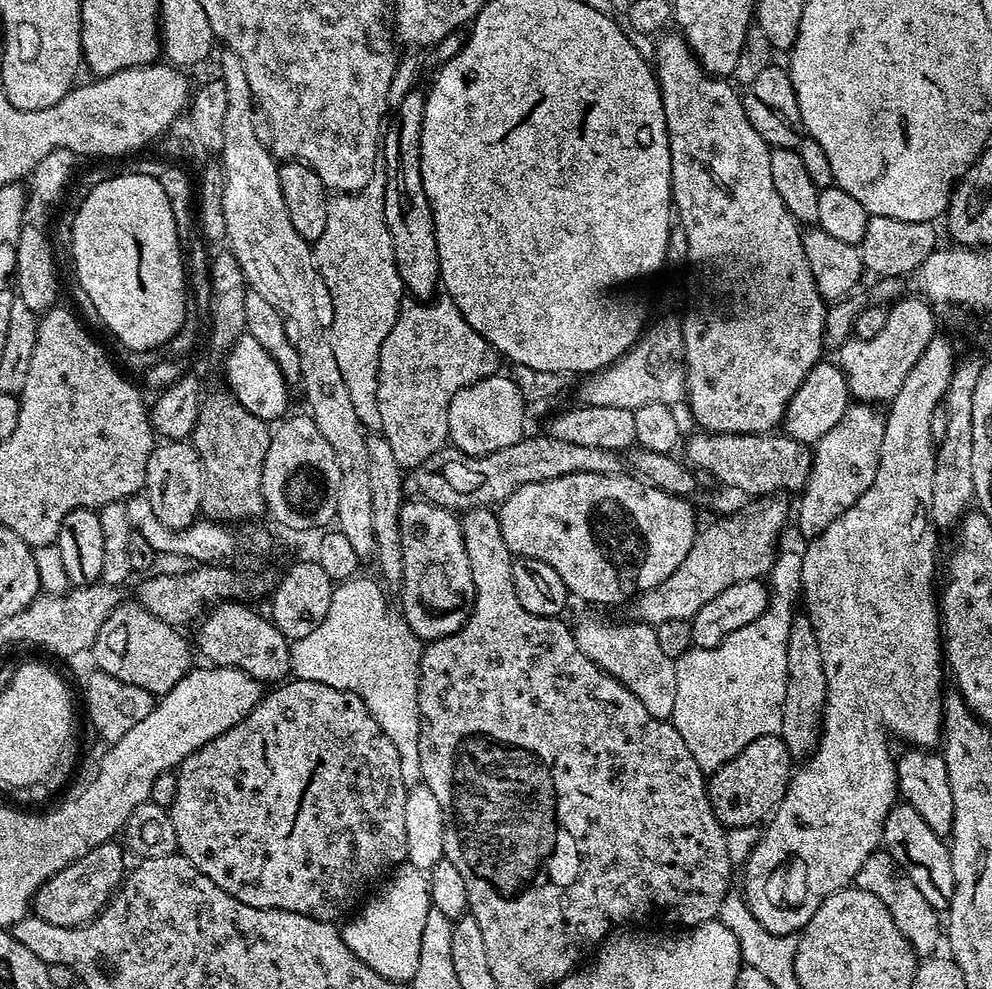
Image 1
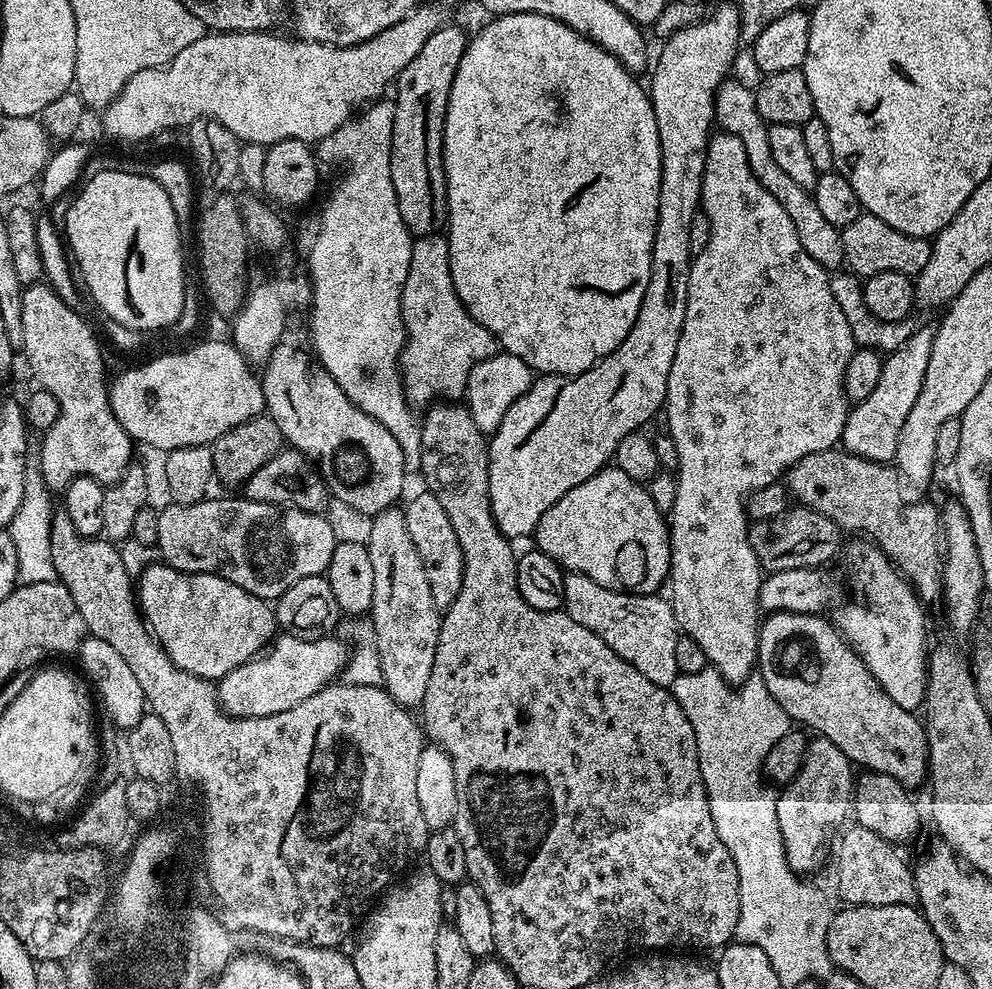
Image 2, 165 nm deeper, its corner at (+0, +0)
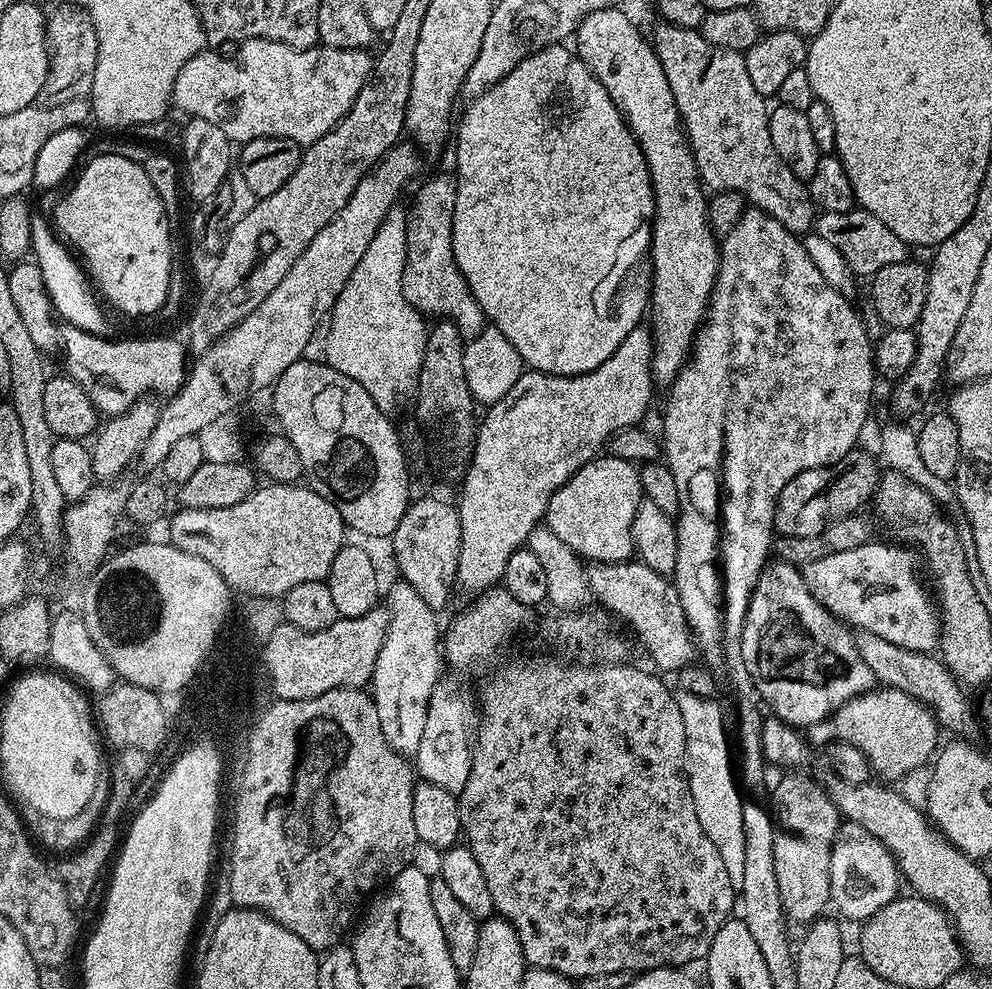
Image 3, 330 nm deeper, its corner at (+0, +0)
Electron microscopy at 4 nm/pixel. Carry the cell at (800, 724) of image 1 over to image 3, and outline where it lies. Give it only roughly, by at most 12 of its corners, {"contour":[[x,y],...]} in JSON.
{"contour":[[784,774],[772,792],[774,872],[789,921],[829,907],[840,812]]}

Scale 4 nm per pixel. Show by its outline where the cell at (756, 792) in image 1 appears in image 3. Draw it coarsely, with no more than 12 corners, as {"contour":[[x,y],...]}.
{"contour":[[880,686],[807,725],[814,748],[858,746],[881,781],[938,748],[928,705]]}

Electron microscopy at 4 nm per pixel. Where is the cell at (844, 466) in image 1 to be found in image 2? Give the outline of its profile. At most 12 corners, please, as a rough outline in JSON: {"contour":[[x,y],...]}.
{"contour":[[935,331],[884,356],[878,386],[851,405],[843,451],[895,461]]}

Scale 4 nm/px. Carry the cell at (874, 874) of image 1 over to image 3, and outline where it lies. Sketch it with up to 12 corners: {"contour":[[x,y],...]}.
{"contour":[[841,823],[830,854],[831,907],[863,922],[897,899],[884,843]]}

